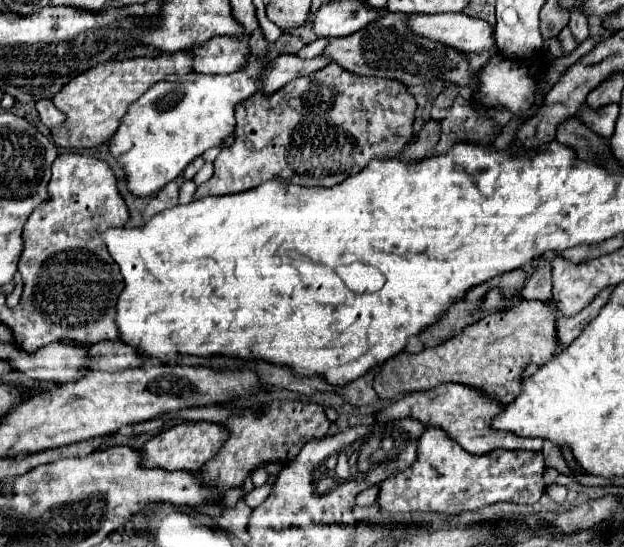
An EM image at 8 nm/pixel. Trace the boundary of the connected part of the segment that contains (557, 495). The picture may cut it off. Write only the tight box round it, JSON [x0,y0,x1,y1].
[547,484,568,503]

